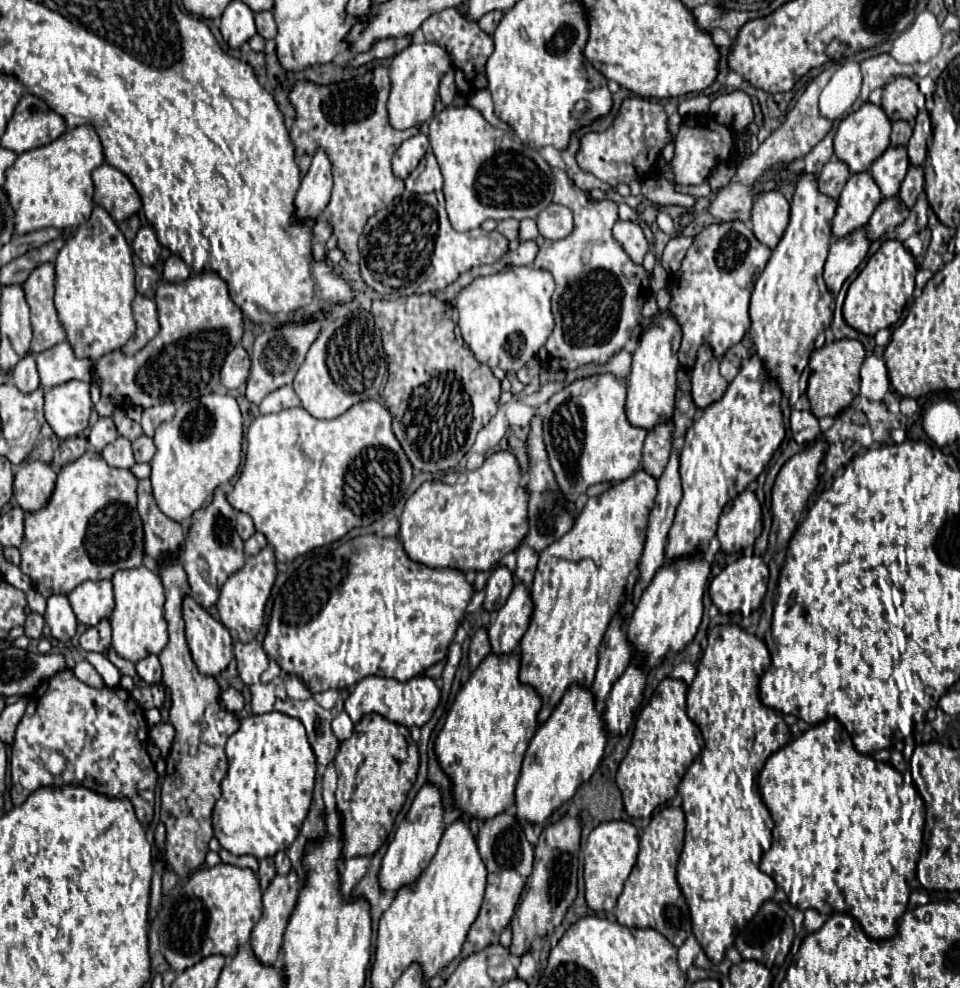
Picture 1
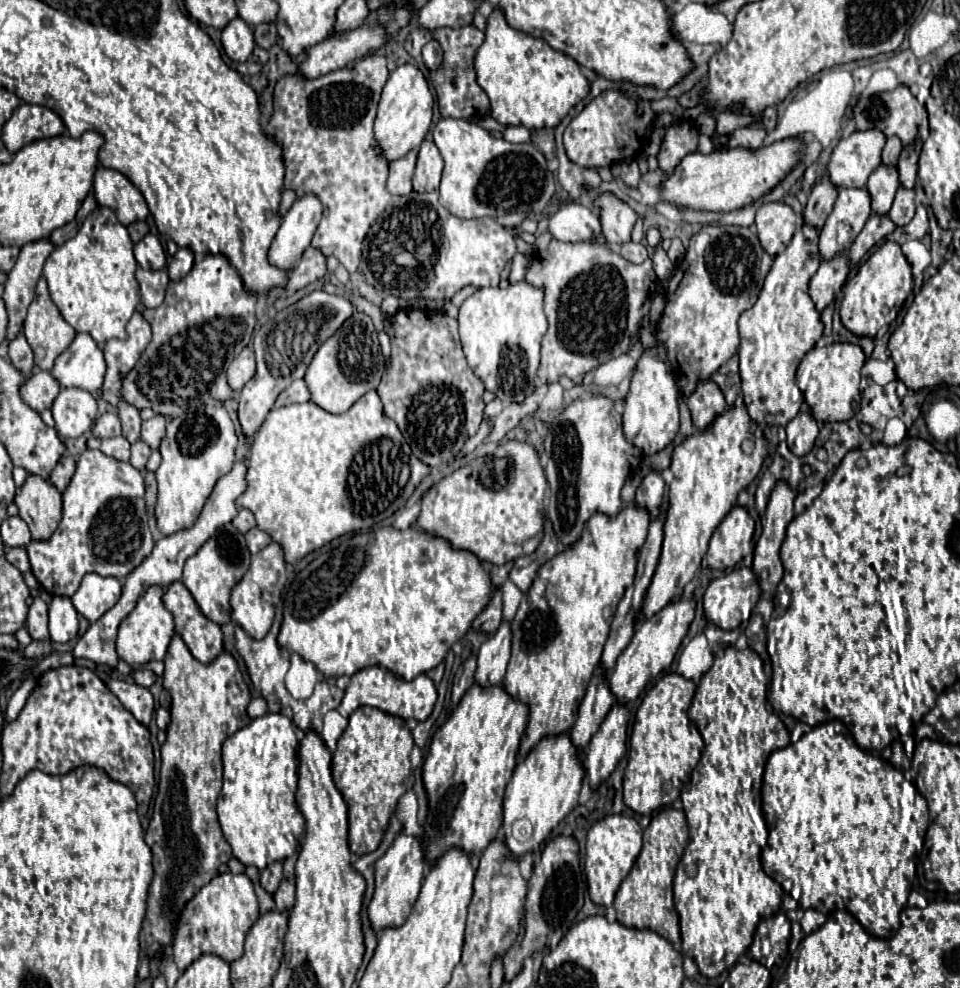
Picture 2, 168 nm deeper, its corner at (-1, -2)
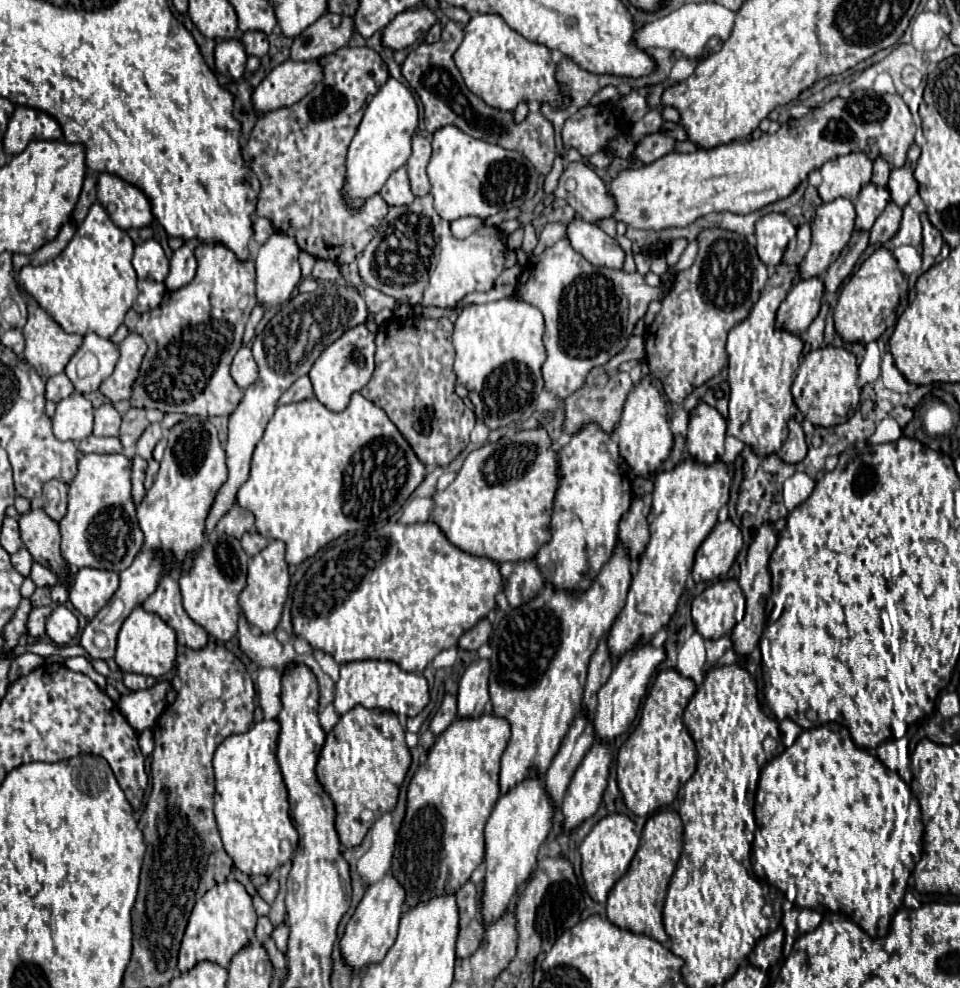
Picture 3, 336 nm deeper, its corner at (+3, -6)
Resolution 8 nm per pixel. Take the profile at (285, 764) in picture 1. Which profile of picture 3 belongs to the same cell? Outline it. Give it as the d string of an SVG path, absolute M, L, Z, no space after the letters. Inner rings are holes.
M260 721L254 723L246 733L226 737L214 753L214 775L216 775L216 805L214 815L218 823L218 831L224 843L226 853L234 861L234 865L246 875L270 875L280 865L288 863L298 845L298 833L290 821L288 813L288 791L276 761L276 741L278 741L280 725L276 721Z

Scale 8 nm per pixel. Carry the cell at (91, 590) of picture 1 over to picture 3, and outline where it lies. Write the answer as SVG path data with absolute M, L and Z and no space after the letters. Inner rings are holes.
M84 567L70 585L70 601L86 619L92 619L110 601L116 589L118 573Z

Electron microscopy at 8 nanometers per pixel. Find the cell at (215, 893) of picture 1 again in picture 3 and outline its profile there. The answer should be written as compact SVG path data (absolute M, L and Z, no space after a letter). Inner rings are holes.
M226 881L212 887L200 901L196 901L192 909L178 955L178 969L188 971L200 961L214 961L222 967L228 967L230 959L254 939L256 919L258 915L254 911L252 897L246 893L244 885L238 881Z

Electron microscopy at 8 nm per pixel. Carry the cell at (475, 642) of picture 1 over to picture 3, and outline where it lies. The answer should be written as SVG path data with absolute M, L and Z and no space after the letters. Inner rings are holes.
M446 695L446 699L442 701L438 713L434 715L432 723L430 723L430 731L434 733L434 737L442 735L446 731L446 727L456 719L456 699L452 695Z

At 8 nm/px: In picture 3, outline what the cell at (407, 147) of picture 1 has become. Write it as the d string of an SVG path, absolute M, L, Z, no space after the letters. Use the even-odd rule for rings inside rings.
M400 167L398 171L394 171L390 175L390 179L384 183L380 195L388 205L410 205L414 201L414 195L410 191L410 183L408 183L408 175L406 175L404 167Z

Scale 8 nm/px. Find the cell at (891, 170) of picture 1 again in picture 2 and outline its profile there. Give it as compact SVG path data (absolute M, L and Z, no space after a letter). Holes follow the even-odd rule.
M878 165L878 169L870 175L870 179L866 183L866 189L872 195L872 211L888 213L898 187L900 187L898 169L894 165ZM868 185L870 185L870 189L868 189Z

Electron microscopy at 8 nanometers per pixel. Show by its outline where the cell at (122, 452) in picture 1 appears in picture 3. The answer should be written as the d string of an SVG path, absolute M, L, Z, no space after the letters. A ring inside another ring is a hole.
M86 437L78 443L80 453L122 453L124 447L118 437Z

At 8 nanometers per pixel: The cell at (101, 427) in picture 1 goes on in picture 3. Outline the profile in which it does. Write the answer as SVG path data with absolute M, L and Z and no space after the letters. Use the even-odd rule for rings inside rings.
M104 403L102 407L94 409L94 435L116 437L118 429L120 429L120 413L110 403Z

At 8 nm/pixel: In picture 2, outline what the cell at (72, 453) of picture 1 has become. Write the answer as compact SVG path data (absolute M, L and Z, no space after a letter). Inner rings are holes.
M62 457L62 459L58 461L58 465L54 467L54 471L52 471L52 475L50 475L50 481L54 483L54 487L56 487L58 491L64 491L64 489L66 489L66 485L70 483L70 479L72 479L72 475L74 475L74 469L76 469L74 457Z

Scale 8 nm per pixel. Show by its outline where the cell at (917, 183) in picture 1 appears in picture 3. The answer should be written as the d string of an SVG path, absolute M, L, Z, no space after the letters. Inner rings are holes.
M890 201L870 229L870 243L890 241L896 235L898 227L900 227L900 221L902 221L902 209Z

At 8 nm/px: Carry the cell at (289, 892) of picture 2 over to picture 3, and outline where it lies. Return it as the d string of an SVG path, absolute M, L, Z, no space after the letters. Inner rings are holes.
M282 923L282 925L278 925L278 927L274 929L274 933L272 933L272 937L274 937L274 941L276 941L276 947L278 947L282 953L286 953L288 933L290 933L290 929L288 929L284 923Z

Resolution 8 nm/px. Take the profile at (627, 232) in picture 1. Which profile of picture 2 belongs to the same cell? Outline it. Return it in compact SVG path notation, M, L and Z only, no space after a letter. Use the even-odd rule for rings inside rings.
M602 193L596 203L600 205L602 233L610 245L624 245L632 241L632 229L638 221L638 213L612 193Z

